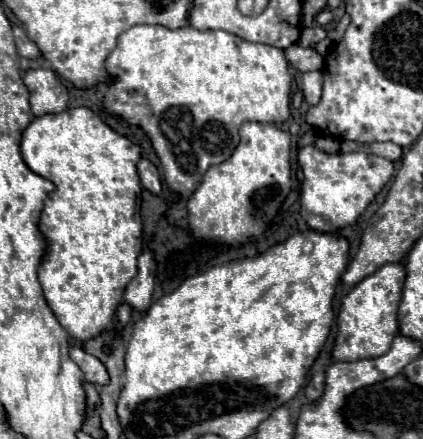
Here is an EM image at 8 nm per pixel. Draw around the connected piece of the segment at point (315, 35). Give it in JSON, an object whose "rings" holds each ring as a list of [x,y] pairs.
{"rings":[[[302,28],[302,36],[300,36],[298,44],[306,48],[306,46],[312,46],[312,44],[320,42],[324,36],[326,36],[324,28]]]}

